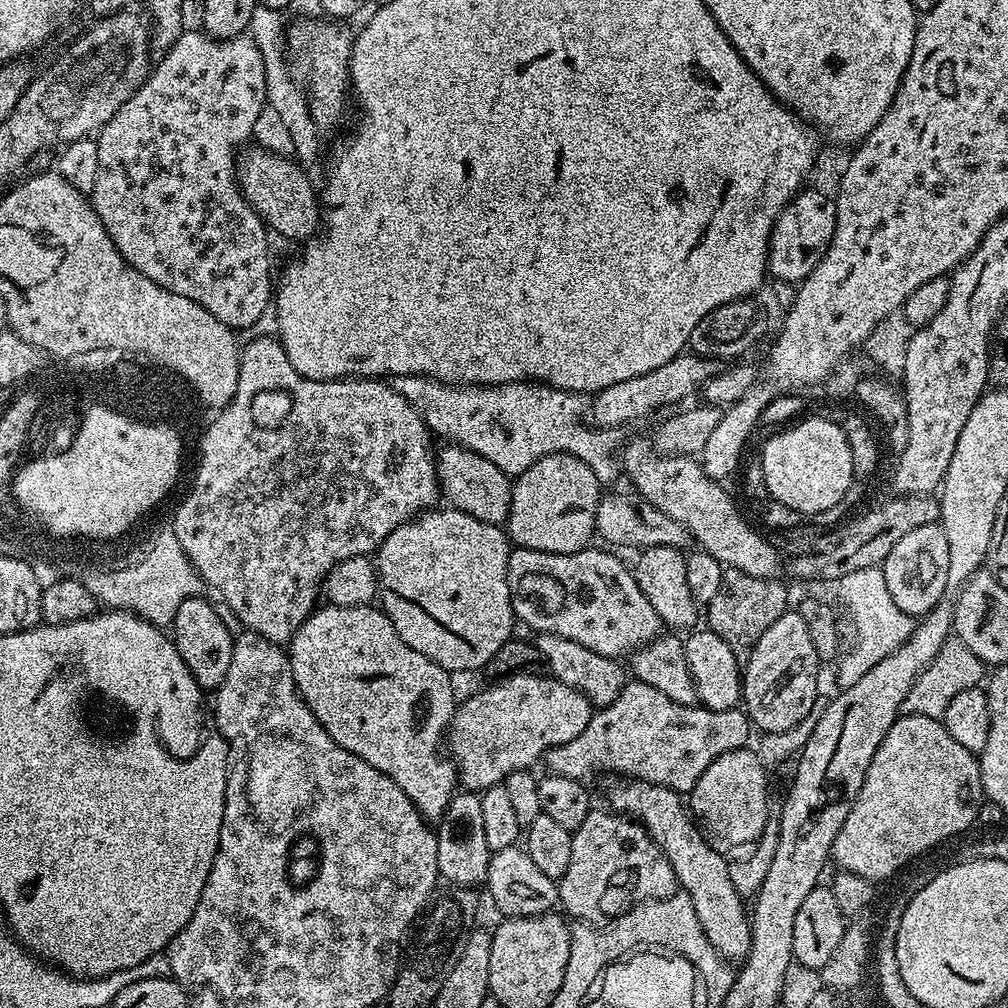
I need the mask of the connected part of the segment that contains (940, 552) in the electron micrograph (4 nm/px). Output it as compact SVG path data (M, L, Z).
M939 523L918 526L910 534L898 538L898 546L890 550L882 565L886 587L898 608L913 618L922 618L936 605L946 590L946 574L950 570L950 546Z

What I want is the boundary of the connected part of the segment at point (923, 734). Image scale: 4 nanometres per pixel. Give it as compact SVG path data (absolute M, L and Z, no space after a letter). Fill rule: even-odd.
M901 715L890 726L882 738L870 766L866 770L864 785L856 801L852 803L850 814L834 838L831 859L837 869L865 876L873 882L881 882L892 876L907 860L915 858L919 852L935 846L947 836L964 832L977 823L980 806L985 799L980 761L966 746L954 742L943 723L934 717Z

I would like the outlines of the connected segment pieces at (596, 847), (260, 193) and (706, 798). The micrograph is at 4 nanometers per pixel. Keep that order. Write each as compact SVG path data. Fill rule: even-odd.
M615 810L589 812L586 822L572 832L570 846L570 866L558 882L558 904L573 921L600 926L616 916L630 911L644 901L666 900L677 895L678 885L672 863L662 854L662 850L650 838L643 824Z
M257 146L241 151L236 161L236 180L240 183L244 201L275 235L277 232L288 240L299 242L315 236L322 224L322 204L318 199L317 185L315 188L311 178L303 171L307 172L295 159Z
M743 748L720 755L698 778L698 782L688 794L688 806L704 840L712 849L730 856L738 848L752 843L761 836L768 820L768 778L766 774L768 774L767 769L759 762L753 749Z

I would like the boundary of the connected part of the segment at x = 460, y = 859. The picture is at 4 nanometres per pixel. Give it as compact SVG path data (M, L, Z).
M460 790L446 806L438 823L435 825L438 842L438 870L443 879L448 879L452 886L483 885L488 879L489 851L486 846L486 834L482 819L482 802L472 790Z

